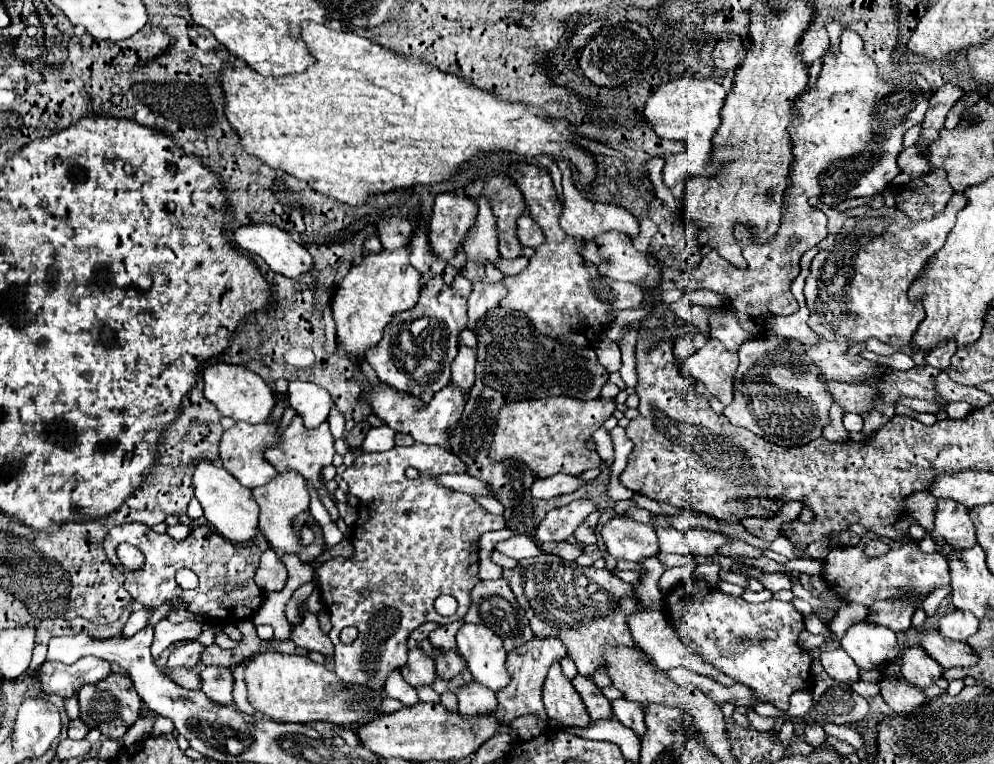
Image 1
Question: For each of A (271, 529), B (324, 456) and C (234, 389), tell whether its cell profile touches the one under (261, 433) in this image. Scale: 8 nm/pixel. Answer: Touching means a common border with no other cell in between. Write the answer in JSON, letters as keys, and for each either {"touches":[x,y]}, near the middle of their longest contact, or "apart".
{"A":{"touches":[265,484]},"B":{"touches":[267,460]},"C":{"touches":[260,423]}}

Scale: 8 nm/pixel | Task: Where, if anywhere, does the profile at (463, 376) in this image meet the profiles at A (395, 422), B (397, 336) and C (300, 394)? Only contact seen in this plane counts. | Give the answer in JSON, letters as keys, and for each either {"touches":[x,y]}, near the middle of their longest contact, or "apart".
{"A":{"touches":[458,388]},"B":{"touches":[451,364]},"C":"apart"}

